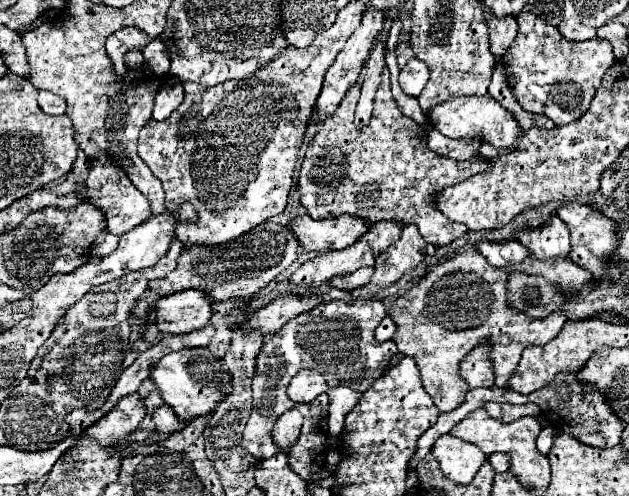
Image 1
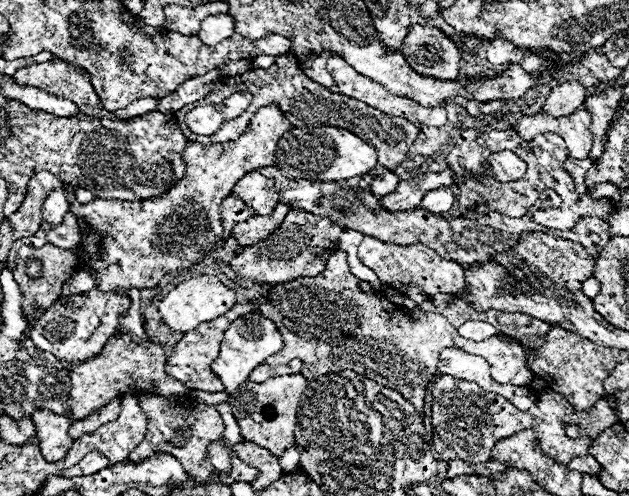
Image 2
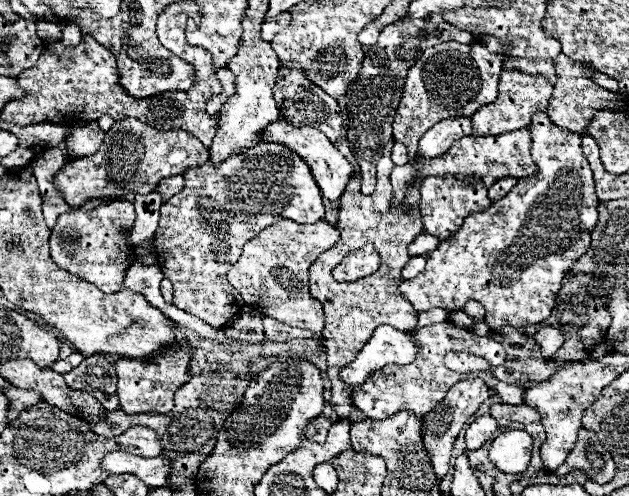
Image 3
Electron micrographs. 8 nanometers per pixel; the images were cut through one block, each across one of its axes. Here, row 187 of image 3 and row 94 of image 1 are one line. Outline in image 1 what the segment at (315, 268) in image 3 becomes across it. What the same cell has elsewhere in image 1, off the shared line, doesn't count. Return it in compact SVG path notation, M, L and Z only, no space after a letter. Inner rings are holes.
M388 68L382 72L372 118L362 130L354 126L354 108L348 108L348 96L354 96L354 90L348 90L338 110L324 120L318 134L310 140L300 166L298 192L300 204L308 214L316 220L352 214L370 222L392 220L398 224L416 224L422 238L434 246L448 246L464 236L468 228L446 218L436 208L436 196L448 186L486 172L490 162L478 156L458 162L434 154L426 144L426 130L406 118L396 106L390 94Z

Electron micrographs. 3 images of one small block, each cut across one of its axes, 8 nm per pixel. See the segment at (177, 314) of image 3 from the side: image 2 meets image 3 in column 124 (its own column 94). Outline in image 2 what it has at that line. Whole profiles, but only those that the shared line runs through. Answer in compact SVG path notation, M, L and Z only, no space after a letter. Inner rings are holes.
M78 270L62 288L62 296L74 296L74 294L84 294L96 288L98 282L92 274L92 270Z

